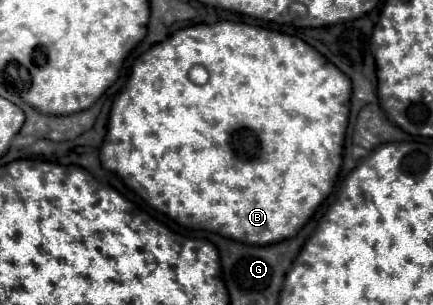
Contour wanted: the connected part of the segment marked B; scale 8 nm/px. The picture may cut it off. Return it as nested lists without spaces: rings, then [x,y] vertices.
[[[237,22],[197,24],[197,26],[181,28],[169,40],[155,44],[137,60],[139,62],[135,62],[125,90],[111,106],[109,130],[107,130],[109,138],[105,136],[105,142],[101,148],[103,166],[119,174],[123,182],[139,198],[149,202],[155,210],[165,212],[181,226],[187,226],[187,228],[197,226],[209,232],[217,232],[225,238],[233,238],[233,240],[239,240],[245,244],[257,244],[257,246],[275,244],[279,242],[279,238],[293,238],[305,226],[305,222],[311,218],[317,206],[331,194],[333,182],[341,168],[341,154],[343,154],[343,142],[345,142],[345,130],[347,130],[347,118],[349,118],[347,102],[351,98],[351,80],[335,64],[331,64],[323,54],[319,54],[313,46],[309,46],[301,38],[267,30],[261,26],[249,26],[249,24],[237,24]]]

